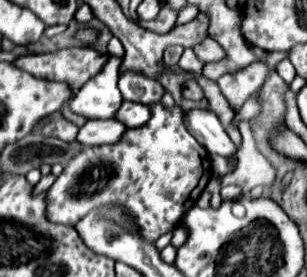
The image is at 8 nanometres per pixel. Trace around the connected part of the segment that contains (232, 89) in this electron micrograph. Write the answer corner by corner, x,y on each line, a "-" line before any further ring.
252,63
242,71
236,73
226,73
218,79
220,91
222,95
228,99
228,103
232,105
232,109
238,113
242,103
246,101
246,97
250,97
252,93
256,93
264,79
268,75
268,67
262,63

